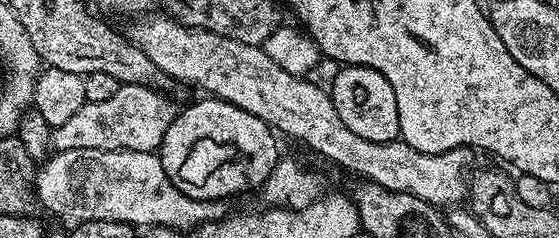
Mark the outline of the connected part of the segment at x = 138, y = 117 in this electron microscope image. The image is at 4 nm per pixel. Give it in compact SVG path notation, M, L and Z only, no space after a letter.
M123 83L108 101L86 102L71 120L56 129L56 143L61 150L68 149L104 149L105 151L152 151L157 152L164 141L164 133L168 133L168 125L172 125L176 114L176 103L169 94L154 91L144 85Z

